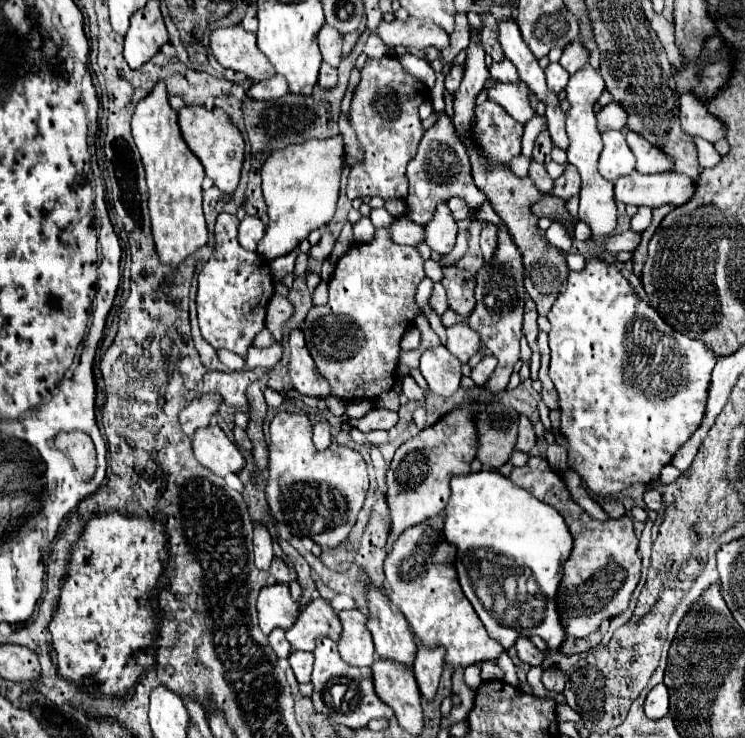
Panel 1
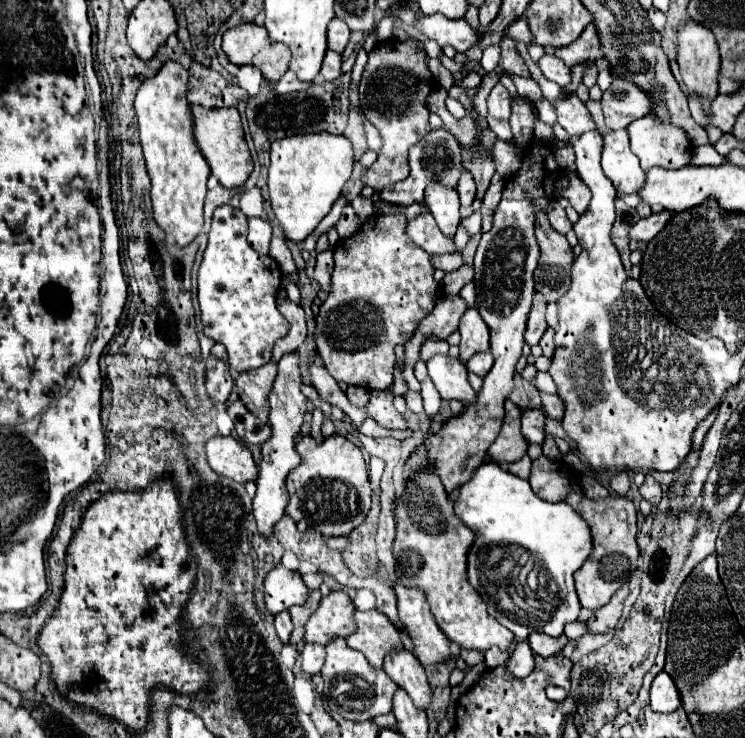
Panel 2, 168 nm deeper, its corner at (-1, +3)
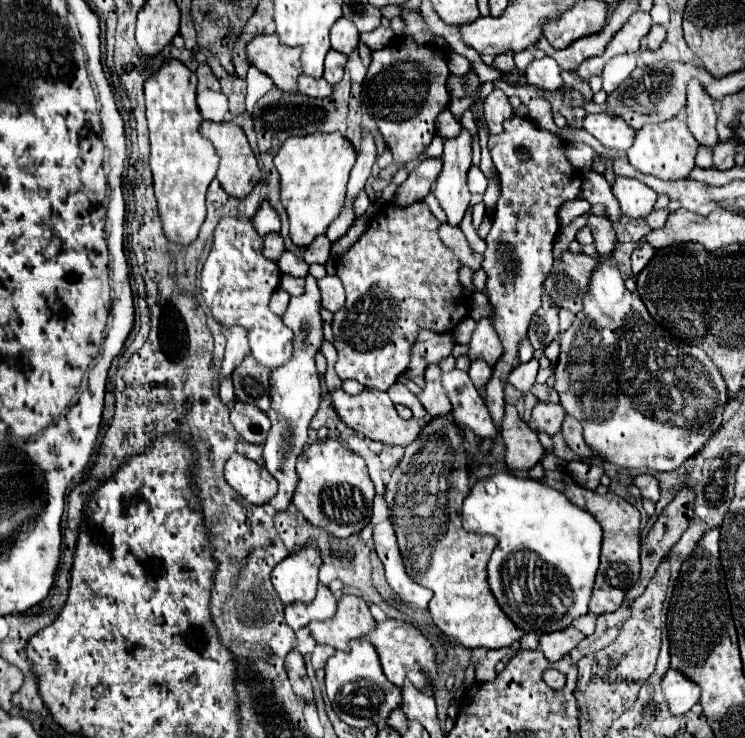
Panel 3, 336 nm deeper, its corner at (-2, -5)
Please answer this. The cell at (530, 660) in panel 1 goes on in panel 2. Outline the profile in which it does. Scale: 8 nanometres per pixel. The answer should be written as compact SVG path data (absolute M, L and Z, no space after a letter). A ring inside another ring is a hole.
M532 632L532 636L528 636L528 644L532 646L532 650L538 656L548 658L548 656L556 656L568 644L568 638L566 638L566 634L552 638L552 636L546 636L542 632Z

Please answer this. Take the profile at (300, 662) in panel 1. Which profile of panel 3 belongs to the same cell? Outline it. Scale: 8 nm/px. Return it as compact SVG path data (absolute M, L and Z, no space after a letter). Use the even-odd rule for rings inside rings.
M317 644L313 654L311 654L311 664L313 664L313 670L321 670L327 662L327 658L335 652L335 648L329 648L329 646L323 646L323 644Z

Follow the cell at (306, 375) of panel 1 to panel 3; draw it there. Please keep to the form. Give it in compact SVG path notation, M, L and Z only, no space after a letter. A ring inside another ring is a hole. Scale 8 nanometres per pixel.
M339 388L339 390L331 390L329 394L331 394L333 408L335 408L337 416L355 432L361 432L363 436L367 436L371 440L381 440L387 444L399 444L399 446L411 444L411 420L399 418L387 392L365 388L359 396L349 396L345 390Z

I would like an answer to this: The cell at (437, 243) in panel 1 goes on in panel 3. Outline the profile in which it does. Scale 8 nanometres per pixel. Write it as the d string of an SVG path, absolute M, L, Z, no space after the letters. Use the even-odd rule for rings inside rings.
M461 128L461 134L453 140L445 140L445 152L443 152L443 172L439 174L437 178L437 184L435 184L435 198L439 200L441 208L445 210L447 214L447 224L451 226L459 226L461 220L463 220L463 214L469 206L469 200L471 200L471 194L469 194L469 188L467 188L467 172L471 168L471 134Z

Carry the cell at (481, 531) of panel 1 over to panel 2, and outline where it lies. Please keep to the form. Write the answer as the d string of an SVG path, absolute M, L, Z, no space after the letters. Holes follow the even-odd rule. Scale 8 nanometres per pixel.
M484 462L484 464L474 472L474 476L472 476L466 484L460 486L458 500L454 502L454 512L456 512L456 516L458 516L470 530L474 530L474 532L478 534L476 542L472 544L472 548L470 548L470 552L468 552L468 576L470 576L470 584L480 592L482 600L486 602L488 612L490 612L500 624L504 624L504 626L506 626L508 630L512 630L514 634L518 632L518 630L514 630L514 628L518 626L518 628L522 630L520 634L524 634L524 630L528 630L528 632L544 632L544 634L548 634L548 636L560 636L566 622L578 620L580 600L578 600L578 594L576 594L576 588L574 588L574 572L586 562L586 558L588 558L590 552L592 552L592 530L590 530L590 526L586 524L586 520L582 520L582 516L580 516L574 508L570 508L570 506L564 504L564 502L552 504L552 502L546 502L546 500L538 498L538 496L534 494L534 490L530 488L530 482L528 482L528 480L522 480L522 478L514 476L514 474L508 472L508 470L502 470L496 462ZM534 568L538 568L538 588L536 588L536 592L534 592L534 598L530 598L530 596L526 596L526 592L524 592L524 576L528 576L530 570L534 570Z

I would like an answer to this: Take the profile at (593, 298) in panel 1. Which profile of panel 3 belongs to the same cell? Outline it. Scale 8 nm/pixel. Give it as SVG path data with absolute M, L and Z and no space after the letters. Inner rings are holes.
M609 256L599 260L595 272L589 278L587 292L583 296L583 310L575 316L575 322L571 324L571 328L561 334L561 354L559 354L557 368L555 368L555 390L557 390L559 398L561 398L561 406L565 408L565 412L581 422L585 442L589 444L589 448L595 452L597 458L601 458L603 462L615 464L619 468L635 468L635 470L645 468L645 470L659 470L659 472L673 472L685 460L693 458L703 448L703 444L711 438L711 432L719 430L723 408L729 402L725 380L723 380L719 368L715 368L713 360L699 346L685 344L683 340L671 336L659 322L655 322L651 318L651 314L647 312L647 308L645 308L643 300L639 298L639 294L637 292L629 292L625 288L625 280L623 280L615 260L609 258Z

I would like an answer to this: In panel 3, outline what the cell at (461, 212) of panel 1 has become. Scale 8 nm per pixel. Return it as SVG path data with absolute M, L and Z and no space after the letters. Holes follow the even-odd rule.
M471 166L469 176L467 176L467 186L471 194L483 194L487 188L487 178L483 176L483 172L477 166Z

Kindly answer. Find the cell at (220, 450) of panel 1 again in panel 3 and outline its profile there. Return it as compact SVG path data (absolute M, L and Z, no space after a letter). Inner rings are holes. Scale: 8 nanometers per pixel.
M237 452L227 460L225 480L251 504L265 504L277 494L277 480L263 466Z

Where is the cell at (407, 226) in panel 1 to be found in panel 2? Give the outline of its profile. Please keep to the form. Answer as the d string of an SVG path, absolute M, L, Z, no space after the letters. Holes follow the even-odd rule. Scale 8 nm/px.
M424 212L418 218L408 222L408 236L424 248L428 254L452 254L456 252L454 238L444 236L432 216L432 212Z

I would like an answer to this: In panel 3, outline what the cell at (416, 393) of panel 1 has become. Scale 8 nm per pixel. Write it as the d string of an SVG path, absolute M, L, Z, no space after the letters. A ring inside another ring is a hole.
M431 364L431 366L425 370L425 382L427 382L427 384L425 384L421 396L417 396L431 418L447 416L447 414L451 412L451 402L447 400L447 394L445 394L445 390L443 390L443 386L441 386L439 374L441 374L439 366L437 366L437 364Z

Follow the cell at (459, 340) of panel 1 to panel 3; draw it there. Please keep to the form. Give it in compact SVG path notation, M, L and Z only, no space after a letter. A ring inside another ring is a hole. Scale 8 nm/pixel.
M481 318L477 322L477 328L473 330L471 342L469 342L469 360L485 360L489 366L495 366L495 362L501 358L503 348L497 338L497 332L489 318Z

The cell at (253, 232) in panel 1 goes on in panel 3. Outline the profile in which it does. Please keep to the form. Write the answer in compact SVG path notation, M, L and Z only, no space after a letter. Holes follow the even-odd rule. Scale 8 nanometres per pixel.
M269 234L269 236L263 236L263 250L261 250L261 252L263 252L263 256L265 256L267 260L277 262L283 250L285 250L285 246L283 246L281 234Z

